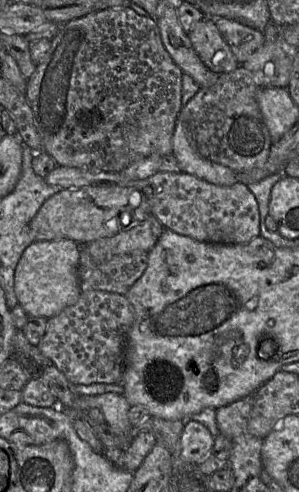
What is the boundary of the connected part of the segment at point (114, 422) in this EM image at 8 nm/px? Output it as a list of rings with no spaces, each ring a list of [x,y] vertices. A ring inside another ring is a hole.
[[[102,393],[95,396],[82,395],[77,399],[77,410],[88,411],[90,408],[99,408],[107,423],[113,430],[132,434],[133,427],[129,422],[128,412],[130,405],[123,394]]]

